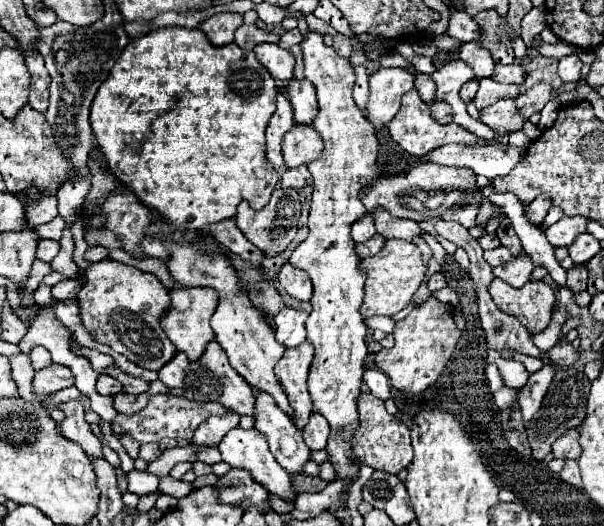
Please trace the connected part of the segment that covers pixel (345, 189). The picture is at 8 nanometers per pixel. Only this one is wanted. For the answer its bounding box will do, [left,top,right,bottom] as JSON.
[289,32,379,508]

